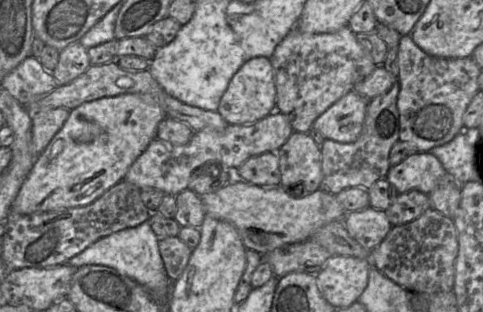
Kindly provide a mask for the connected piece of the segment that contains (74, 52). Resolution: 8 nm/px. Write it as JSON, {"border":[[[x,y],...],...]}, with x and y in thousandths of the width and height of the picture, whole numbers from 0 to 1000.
{"border":[[[155,135],[124,163],[110,244],[122,276],[137,272],[168,244],[186,212],[180,157]]]}

